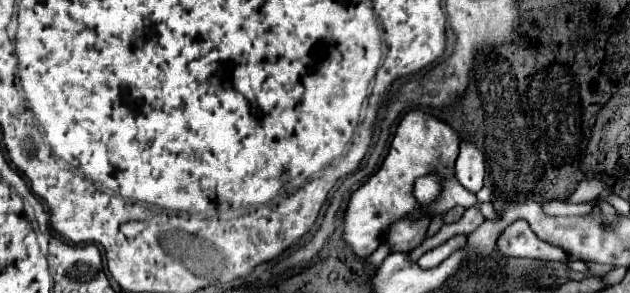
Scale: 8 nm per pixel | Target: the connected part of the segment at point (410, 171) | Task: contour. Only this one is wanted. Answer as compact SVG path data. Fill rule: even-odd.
M410 110L398 124L392 146L388 156L384 158L380 170L372 174L350 198L346 212L344 212L344 244L354 252L358 258L368 258L380 244L384 232L402 216L416 208L416 200L412 196L412 184L418 176L430 174L438 170L444 176L444 190L436 204L430 206L432 214L446 212L454 206L464 208L478 208L486 220L500 220L502 216L490 206L490 202L480 202L476 194L464 190L458 180L454 178L454 160L458 156L458 132L444 120L424 114L422 110Z

